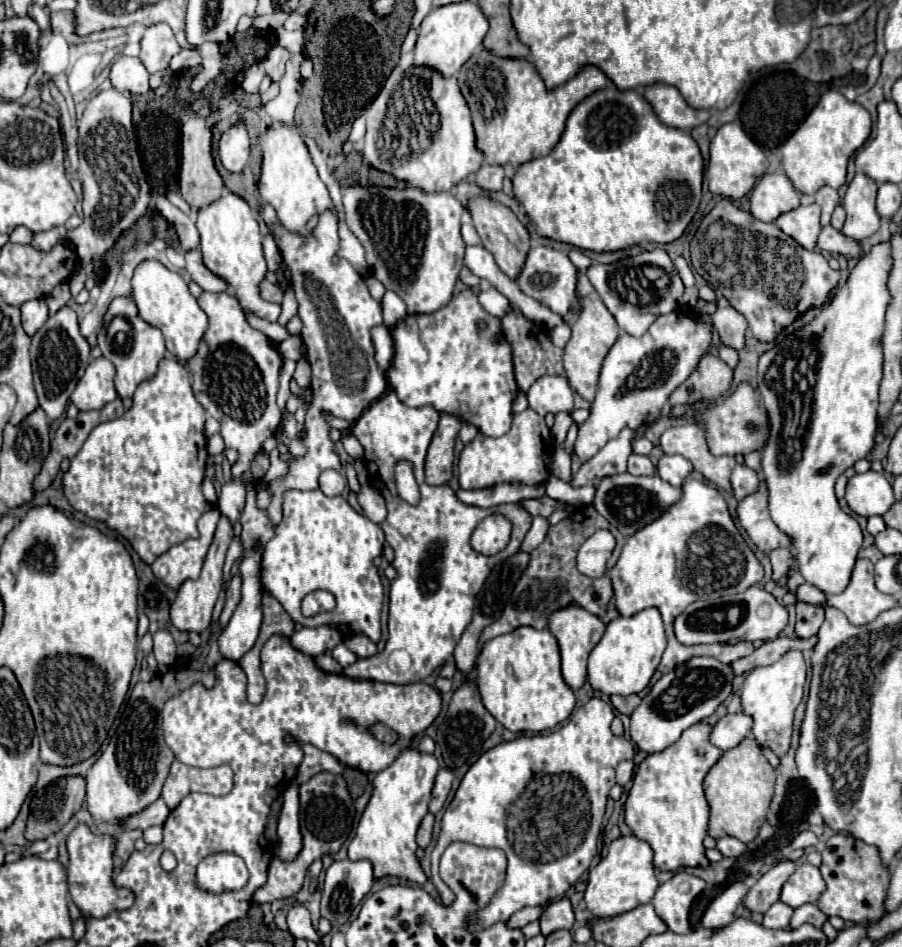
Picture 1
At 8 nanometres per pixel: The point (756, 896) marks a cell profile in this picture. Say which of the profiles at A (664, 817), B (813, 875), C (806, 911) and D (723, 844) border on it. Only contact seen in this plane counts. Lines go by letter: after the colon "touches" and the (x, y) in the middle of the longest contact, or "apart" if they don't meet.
A: apart
B: touches (786, 879)
C: apart
D: apart

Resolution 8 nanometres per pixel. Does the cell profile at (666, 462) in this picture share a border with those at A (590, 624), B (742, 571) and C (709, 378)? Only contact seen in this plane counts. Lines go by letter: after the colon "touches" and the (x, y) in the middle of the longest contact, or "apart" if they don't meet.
A: apart
B: touches (685, 480)
C: apart

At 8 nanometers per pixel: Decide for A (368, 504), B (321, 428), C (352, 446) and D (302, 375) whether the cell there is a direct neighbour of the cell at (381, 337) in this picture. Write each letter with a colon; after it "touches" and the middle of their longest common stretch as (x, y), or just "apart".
A: apart
B: touches (373, 348)
C: apart
D: apart

